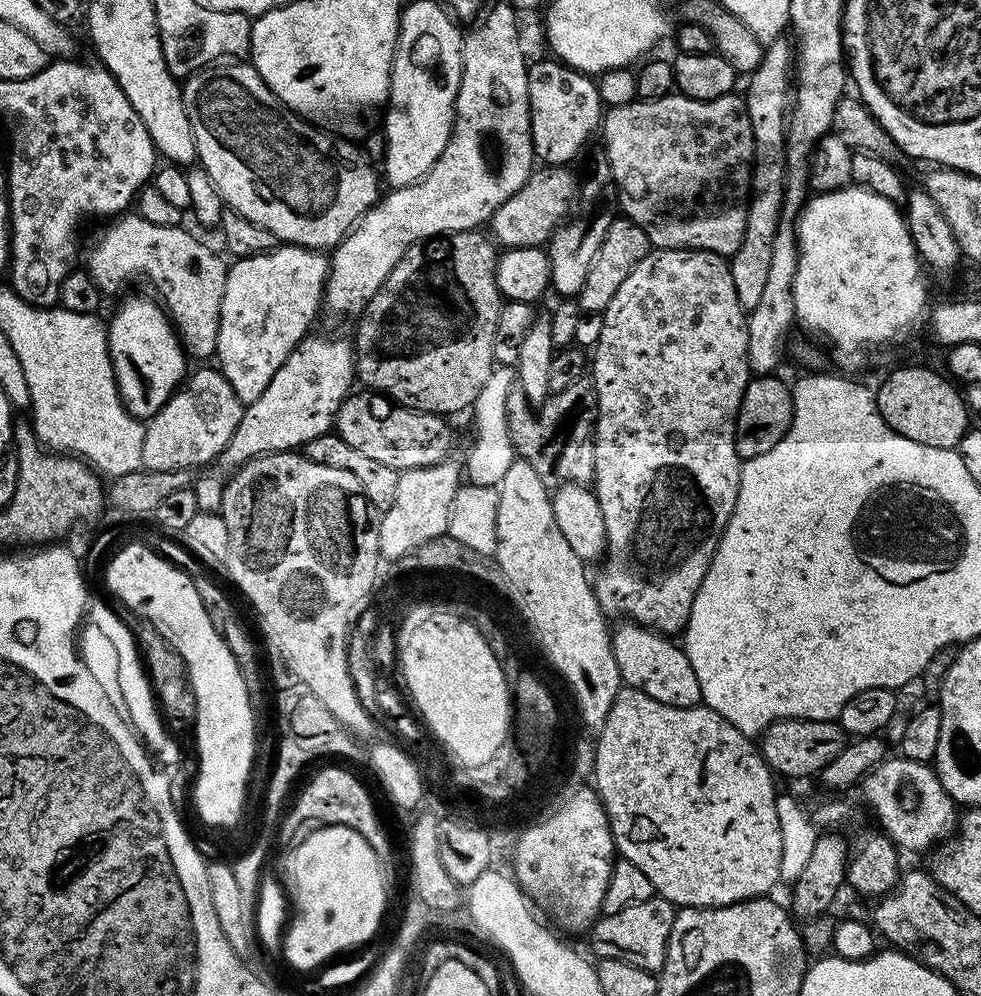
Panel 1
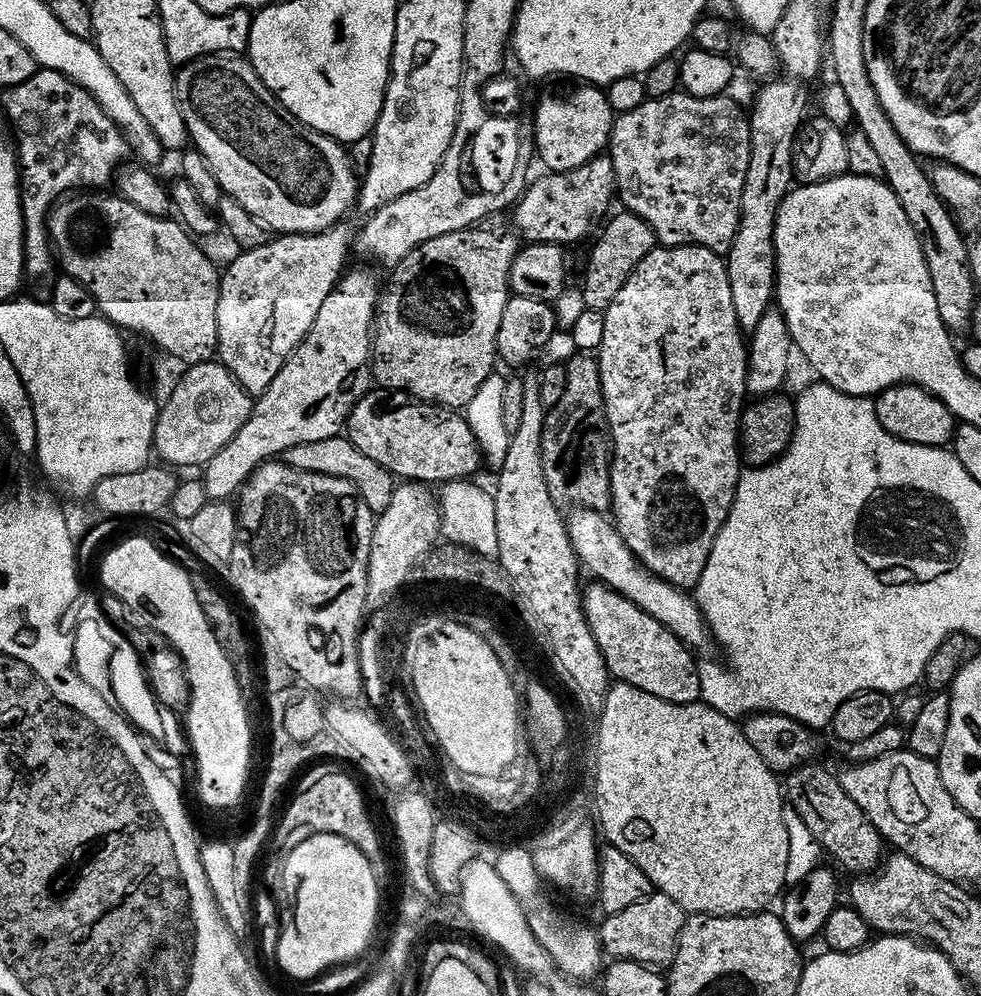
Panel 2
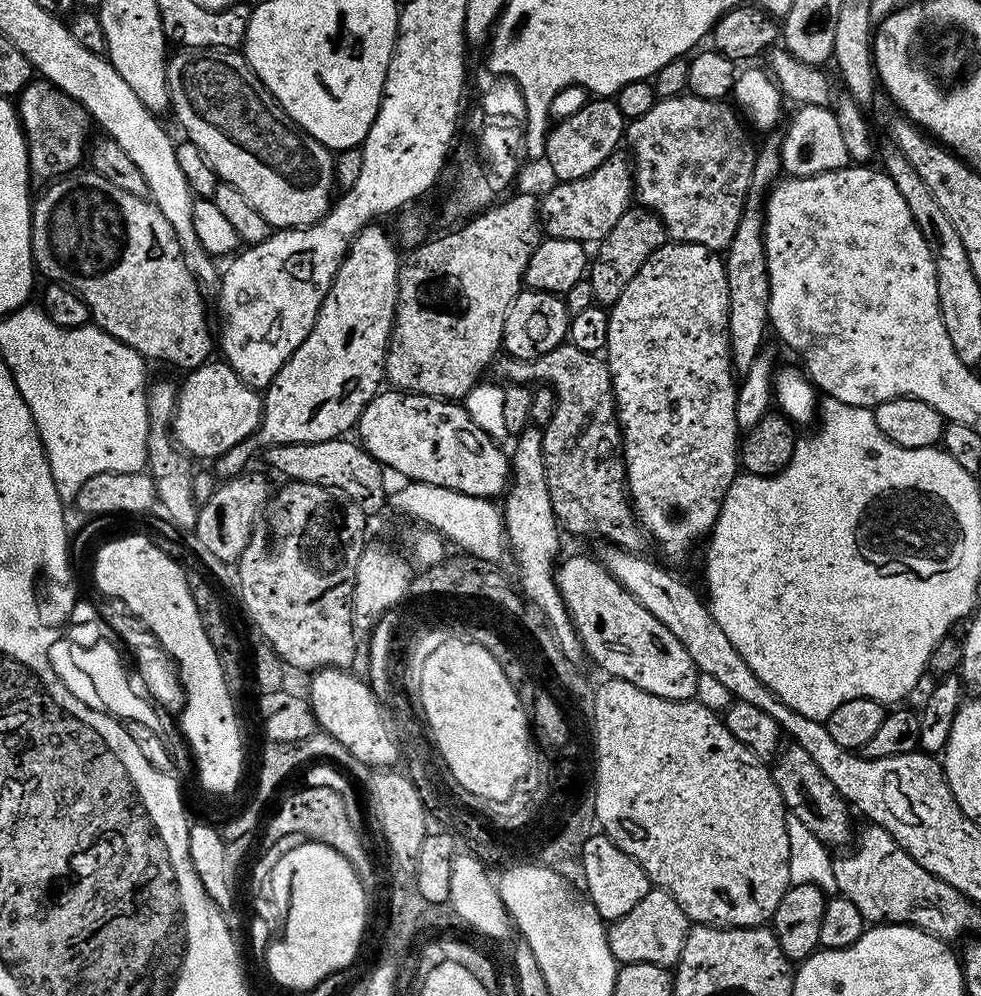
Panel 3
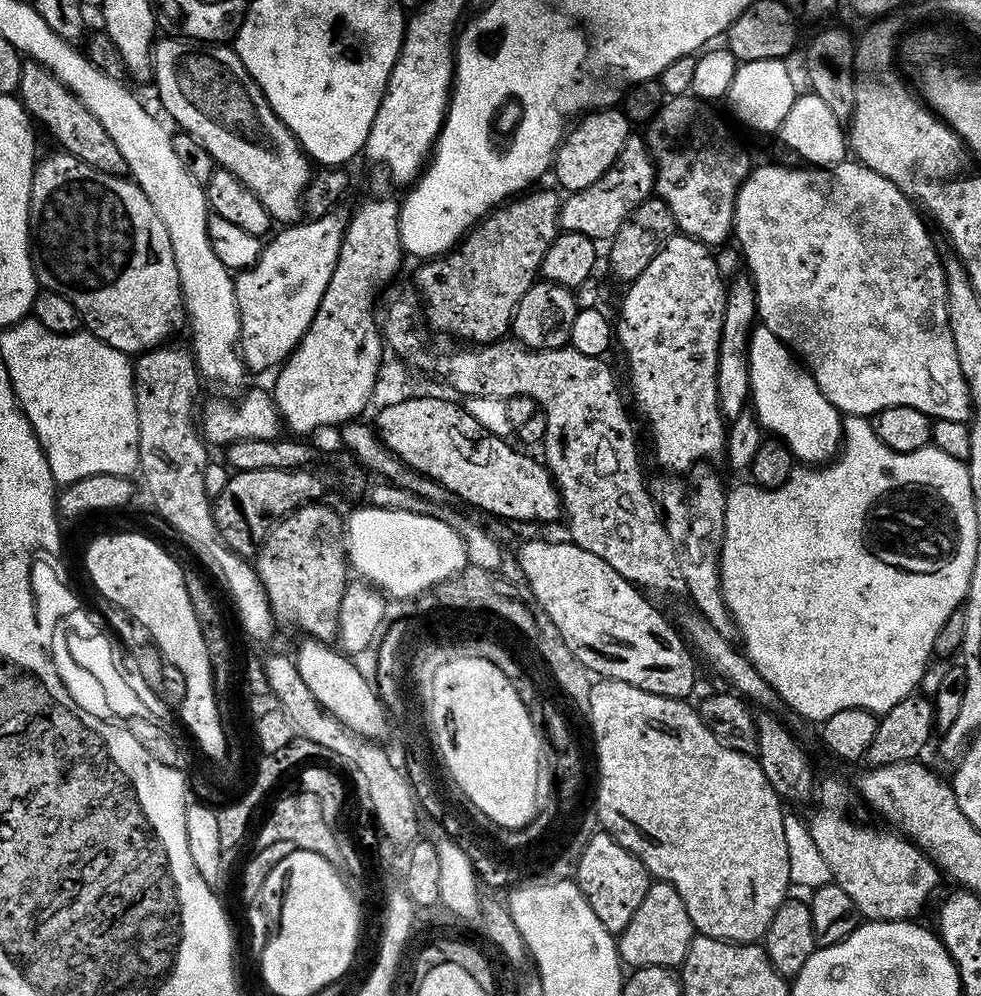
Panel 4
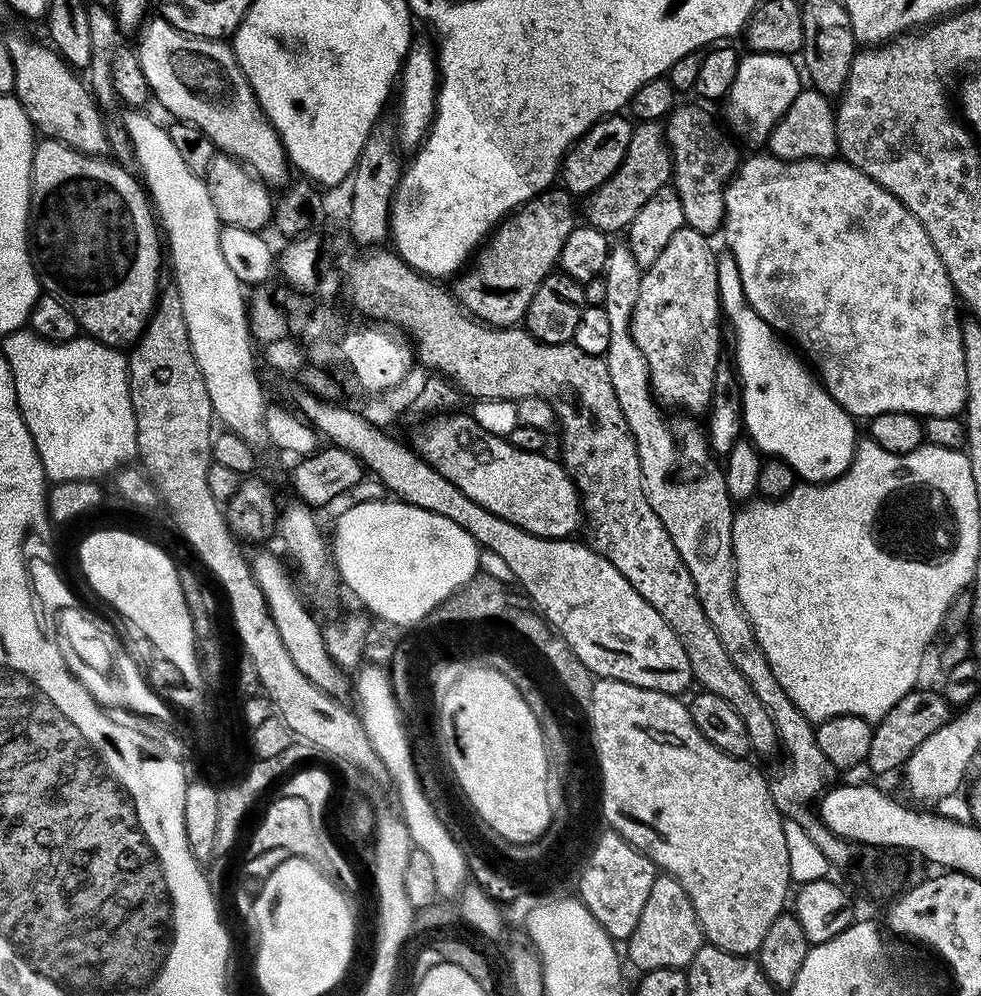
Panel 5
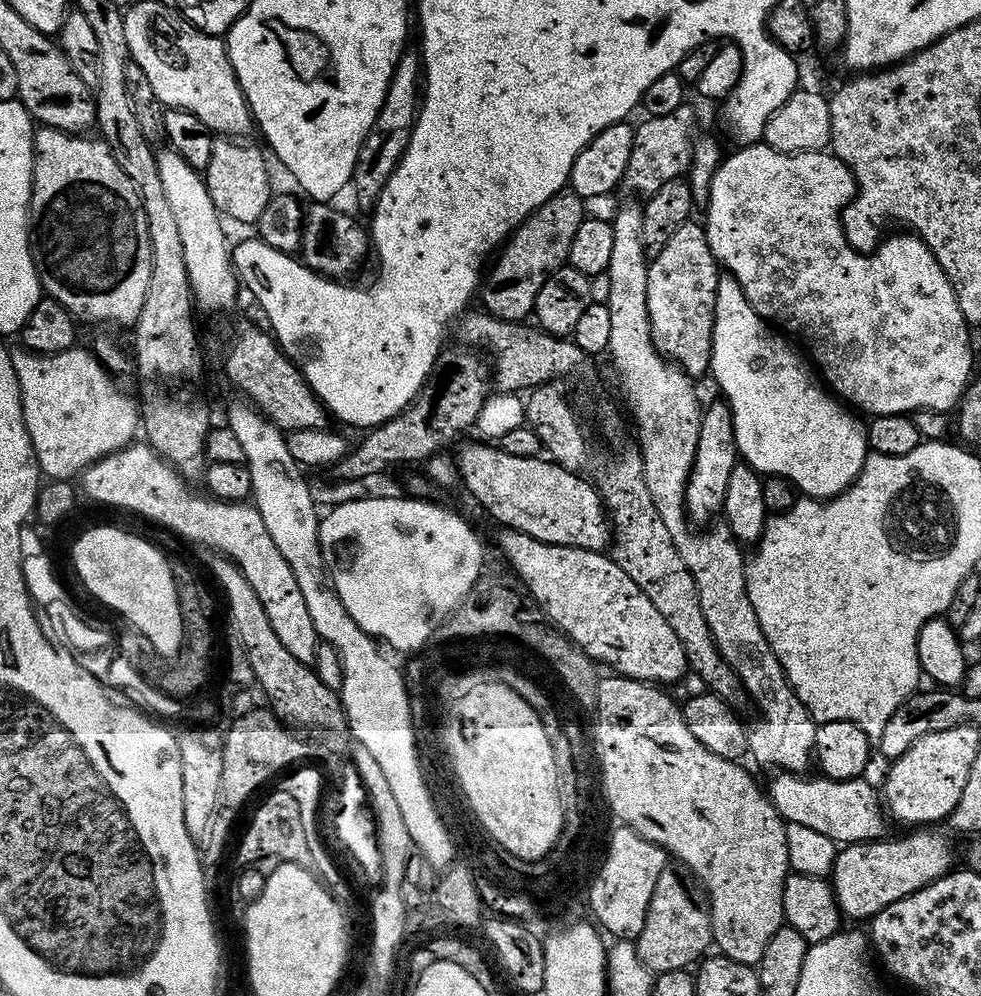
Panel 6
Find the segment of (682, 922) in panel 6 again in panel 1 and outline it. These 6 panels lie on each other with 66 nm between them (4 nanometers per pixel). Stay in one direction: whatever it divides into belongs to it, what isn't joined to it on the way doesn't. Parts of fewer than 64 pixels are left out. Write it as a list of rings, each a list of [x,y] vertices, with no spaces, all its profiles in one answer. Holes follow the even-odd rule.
[[[651,896],[646,902],[634,902],[618,914],[601,915],[587,933],[593,957],[601,960],[619,960],[621,957],[653,974],[659,973],[666,958],[666,946],[670,938],[670,926],[674,924],[677,909],[660,896]]]

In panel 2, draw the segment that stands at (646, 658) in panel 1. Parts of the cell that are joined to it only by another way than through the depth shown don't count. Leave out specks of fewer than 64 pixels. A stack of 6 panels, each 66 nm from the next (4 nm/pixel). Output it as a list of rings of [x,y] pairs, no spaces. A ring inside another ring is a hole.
[[[592,582],[583,589],[585,618],[611,675],[619,683],[638,686],[654,698],[675,704],[695,704],[700,700],[700,670],[689,647],[667,626],[656,621],[622,593]]]

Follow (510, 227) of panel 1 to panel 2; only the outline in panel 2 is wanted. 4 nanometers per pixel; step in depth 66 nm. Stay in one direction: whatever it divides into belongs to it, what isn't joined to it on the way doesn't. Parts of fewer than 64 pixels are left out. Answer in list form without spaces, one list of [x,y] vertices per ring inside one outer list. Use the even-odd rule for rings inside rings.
[[[606,154],[598,155],[589,164],[569,172],[545,171],[543,175],[537,180],[535,177],[525,187],[514,205],[516,213],[511,223],[515,231],[528,242],[569,246],[575,240],[582,239],[592,227],[597,227],[598,221],[609,211],[608,203],[616,196],[614,166]]]

